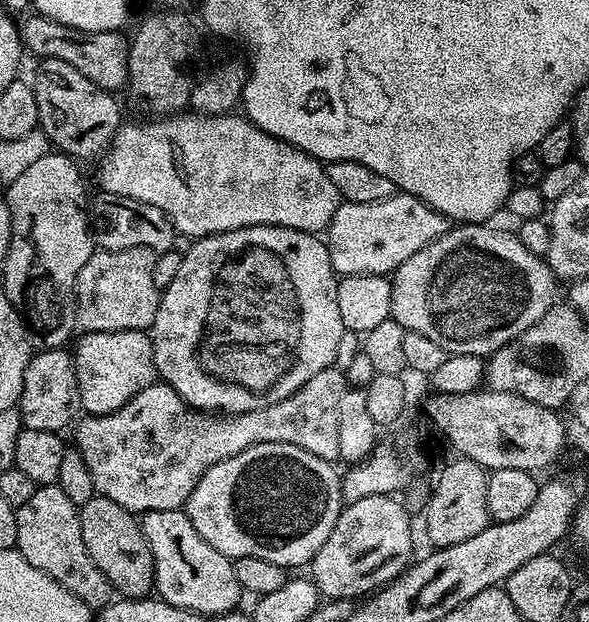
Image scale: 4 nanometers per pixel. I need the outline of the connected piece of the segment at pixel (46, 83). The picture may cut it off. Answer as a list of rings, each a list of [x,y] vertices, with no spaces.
[[[55,58],[41,59],[38,75],[32,78],[38,125],[55,142],[61,153],[69,154],[75,160],[94,158],[105,154],[110,141],[116,136],[118,127],[123,125],[122,110],[113,93],[88,80],[84,72],[76,72],[72,64]]]

